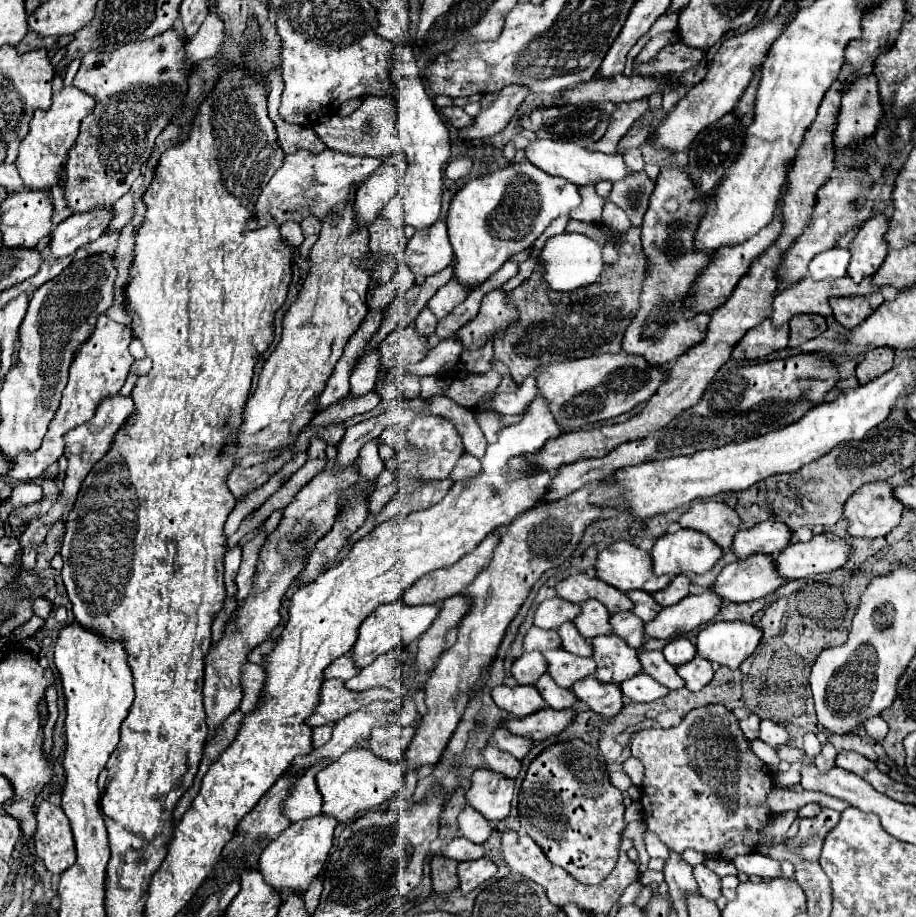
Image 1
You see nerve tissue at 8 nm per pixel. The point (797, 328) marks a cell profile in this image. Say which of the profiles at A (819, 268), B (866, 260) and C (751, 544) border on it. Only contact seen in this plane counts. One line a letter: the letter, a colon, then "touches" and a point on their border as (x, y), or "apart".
A: apart
B: apart
C: apart

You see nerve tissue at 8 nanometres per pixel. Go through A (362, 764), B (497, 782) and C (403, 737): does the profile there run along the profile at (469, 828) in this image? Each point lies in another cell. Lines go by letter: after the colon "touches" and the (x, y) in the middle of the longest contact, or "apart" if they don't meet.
A: apart
B: touches (480, 814)
C: apart

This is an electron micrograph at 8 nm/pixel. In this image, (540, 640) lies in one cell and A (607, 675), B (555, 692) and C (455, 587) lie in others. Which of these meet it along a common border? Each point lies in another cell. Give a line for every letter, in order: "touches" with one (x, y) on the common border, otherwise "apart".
A: apart
B: apart
C: apart

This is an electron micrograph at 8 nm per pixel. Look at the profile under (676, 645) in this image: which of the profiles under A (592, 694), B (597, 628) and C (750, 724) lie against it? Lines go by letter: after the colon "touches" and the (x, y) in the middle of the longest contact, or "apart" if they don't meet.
A: apart
B: apart
C: apart

